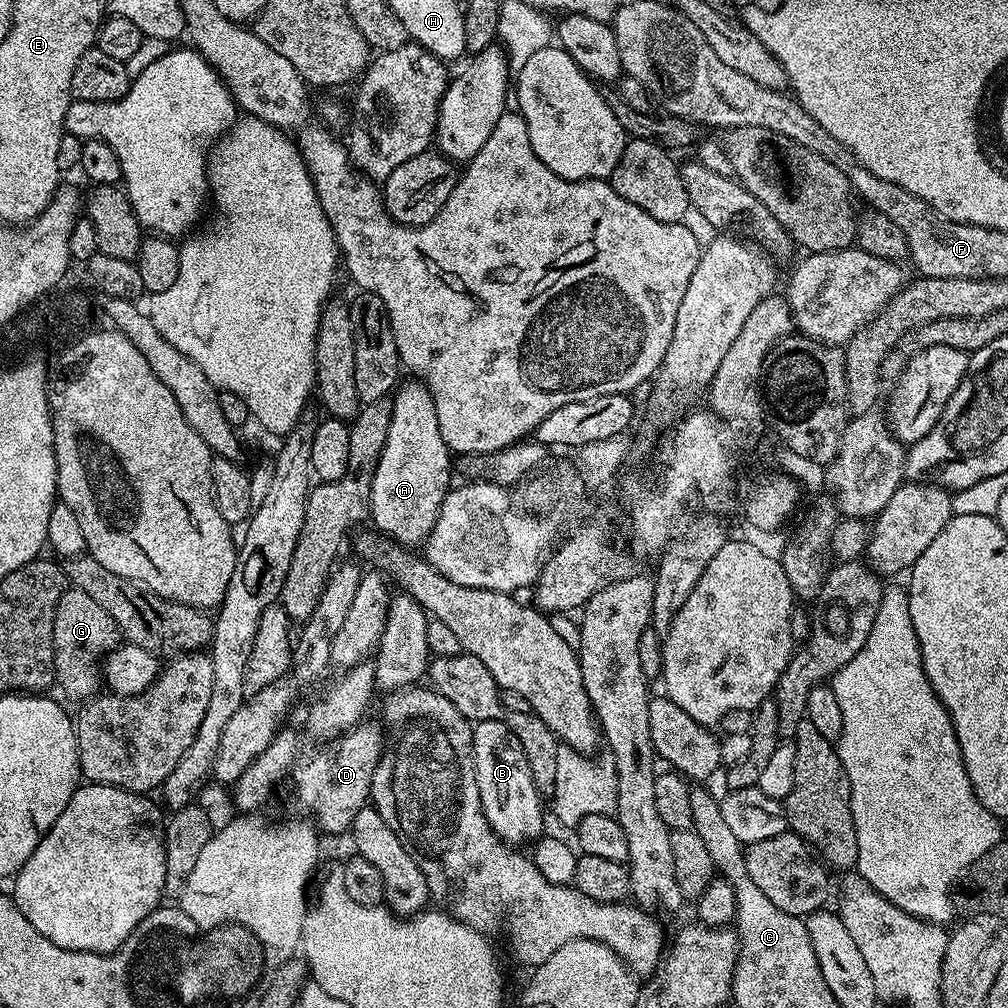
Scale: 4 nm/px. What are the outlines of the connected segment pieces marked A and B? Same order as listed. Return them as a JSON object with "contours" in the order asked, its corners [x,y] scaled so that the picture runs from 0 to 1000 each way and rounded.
{"contours":[[[[413,375],[400,381],[388,394],[387,431],[383,433],[383,442],[369,471],[367,516],[394,540],[417,542],[429,528],[440,491],[449,479],[450,456],[437,430],[435,411],[425,384]]],[[[480,712],[468,724],[468,755],[472,757],[472,779],[476,785],[476,799],[480,805],[480,810],[484,813],[484,817],[489,825],[505,839],[516,839],[531,834],[533,830],[541,824],[540,813],[536,811],[536,797],[538,791],[536,785],[530,780],[530,772],[526,768],[526,760],[522,756],[522,748],[514,736],[514,732],[509,728],[499,713]]]]}

